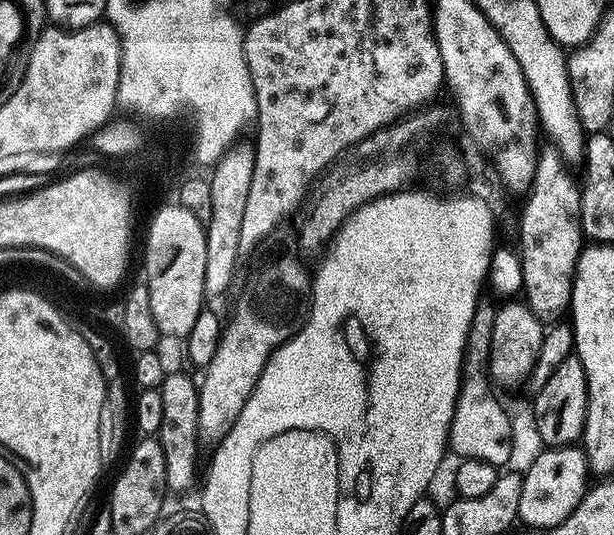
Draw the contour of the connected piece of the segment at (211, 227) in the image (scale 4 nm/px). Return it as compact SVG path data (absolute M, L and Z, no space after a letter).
M237 142L226 149L212 167L213 174L209 176L208 184L212 201L210 202L210 218L206 223L206 258L205 258L205 294L208 297L223 295L230 289L231 281L234 280L237 258L242 253L240 244L242 217L245 215L246 201L249 196L249 185L253 178L253 164L255 162L254 145L247 142Z

